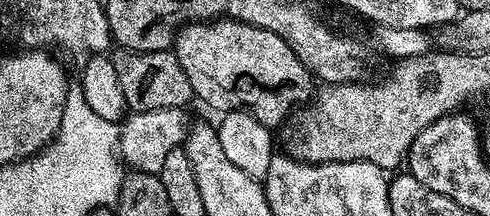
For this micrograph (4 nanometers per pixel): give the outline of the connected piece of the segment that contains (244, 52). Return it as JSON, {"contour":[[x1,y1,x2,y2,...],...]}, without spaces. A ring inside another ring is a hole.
{"contour":[[224,17,222,20,204,20,202,22,188,22,178,27,173,53,185,68,185,77,191,85,191,93,196,99,200,98,211,110,226,112,229,110,249,110,261,124,272,128,282,127,291,117,296,108,302,107,313,97,313,75,301,64,301,60,289,48,277,32,262,30,235,18]]}

